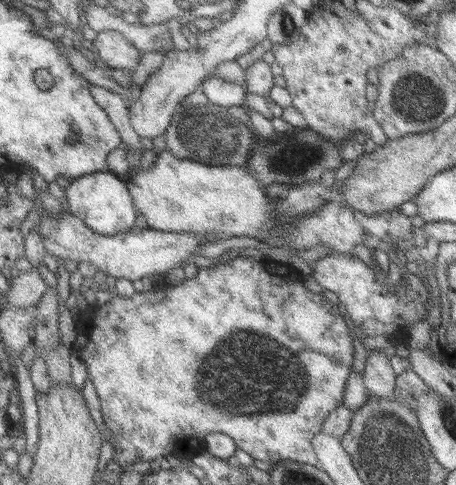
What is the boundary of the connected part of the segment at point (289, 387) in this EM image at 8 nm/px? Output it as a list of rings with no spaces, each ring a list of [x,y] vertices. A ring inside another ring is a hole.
[[[240,255],[230,259],[227,264],[216,265],[214,268],[200,267],[194,278],[184,279],[180,282],[164,286],[162,290],[150,292],[136,292],[130,298],[116,296],[108,303],[98,305],[92,310],[92,318],[88,322],[88,308],[83,311],[75,311],[73,314],[76,331],[77,358],[80,358],[85,366],[87,377],[94,386],[97,397],[100,399],[100,414],[106,430],[114,436],[108,439],[112,446],[112,460],[124,469],[134,462],[151,461],[158,455],[166,456],[170,453],[176,441],[186,438],[188,446],[196,446],[204,440],[204,435],[213,432],[221,432],[229,436],[236,448],[246,452],[253,459],[261,460],[272,466],[276,462],[288,460],[300,464],[316,466],[316,459],[310,440],[320,430],[321,421],[328,412],[341,407],[342,395],[348,374],[350,374],[353,346],[350,338],[351,325],[346,318],[337,311],[333,299],[326,294],[312,294],[303,286],[304,277],[294,268],[279,264],[260,264],[254,262],[252,255]],[[252,266],[256,270],[254,274],[254,302],[252,302]]]

